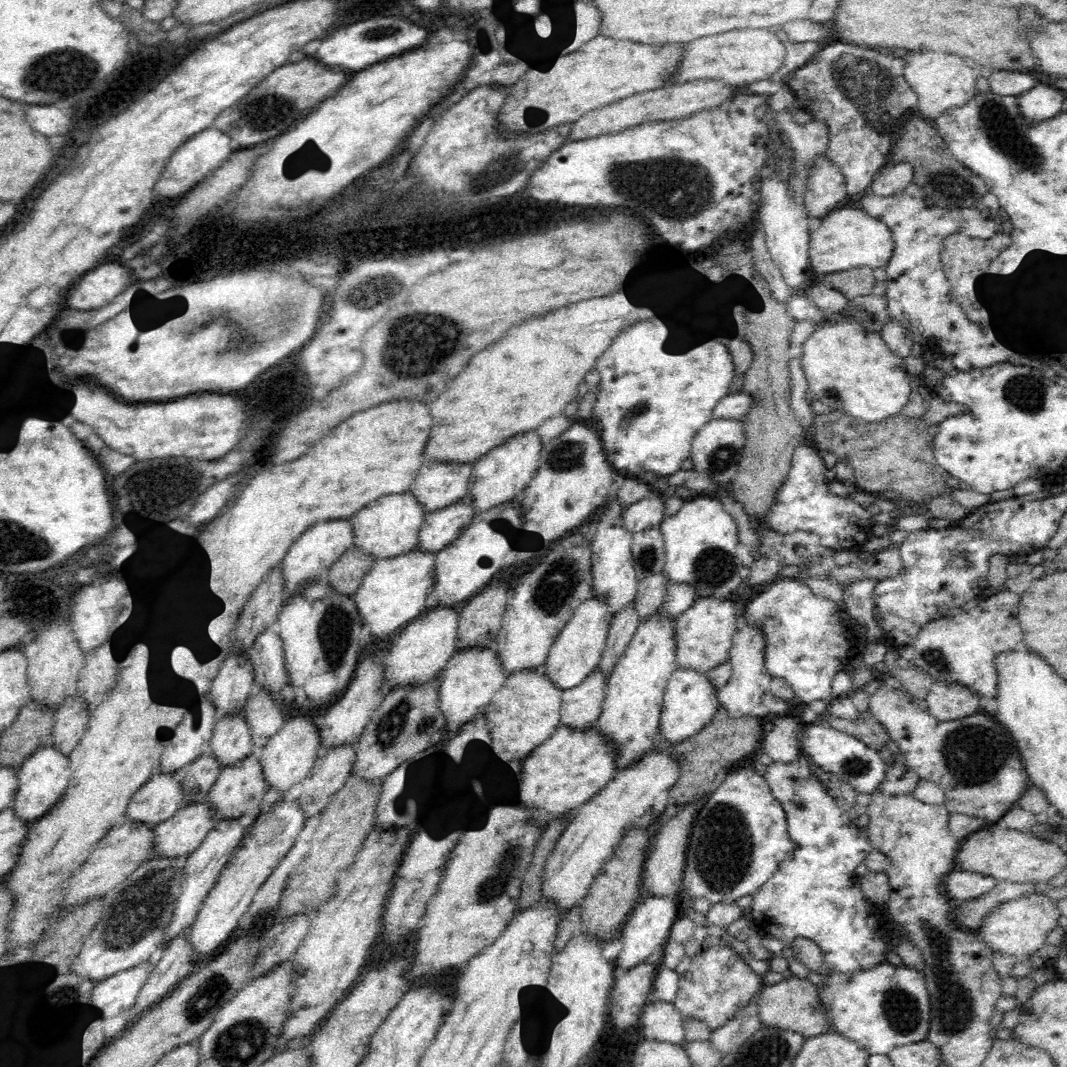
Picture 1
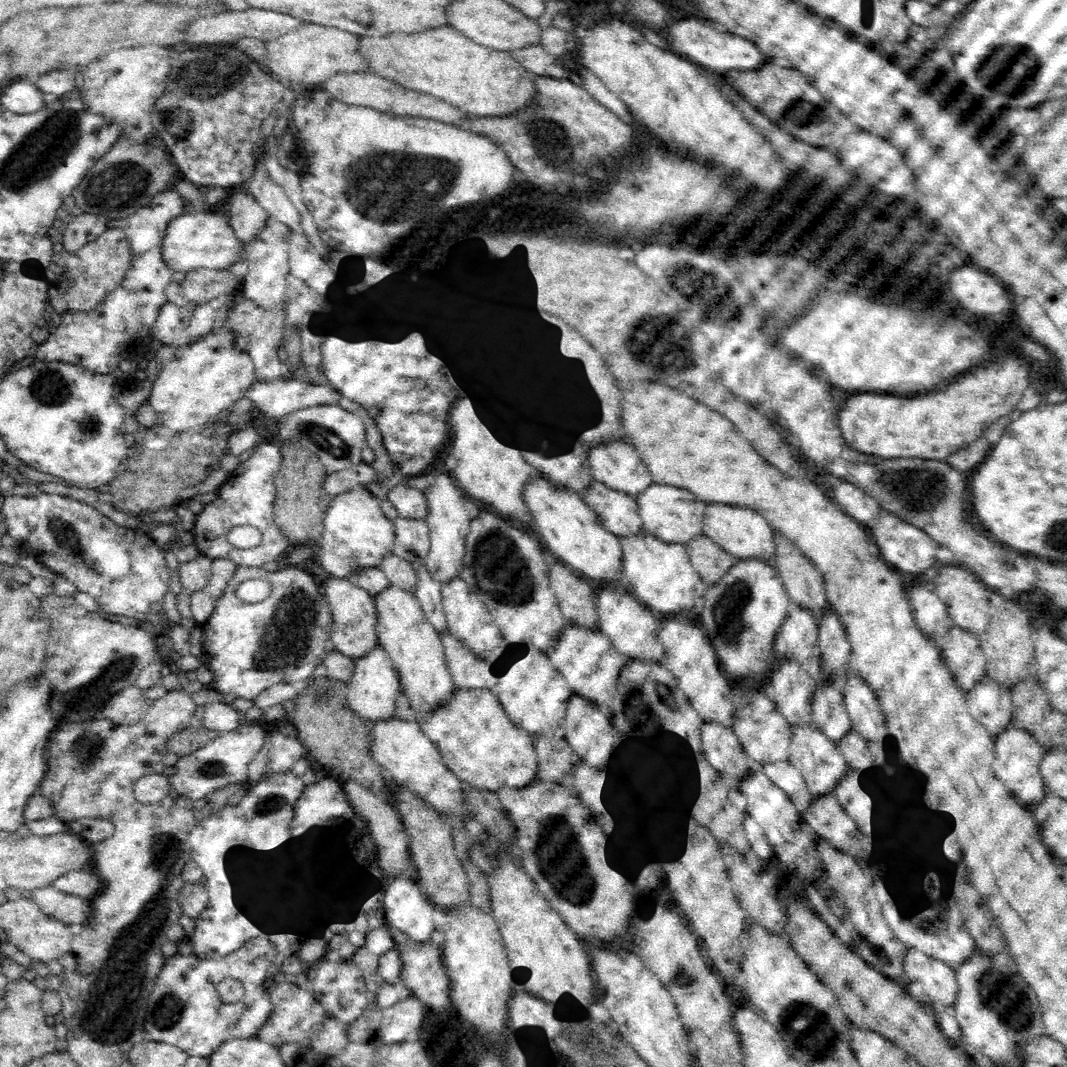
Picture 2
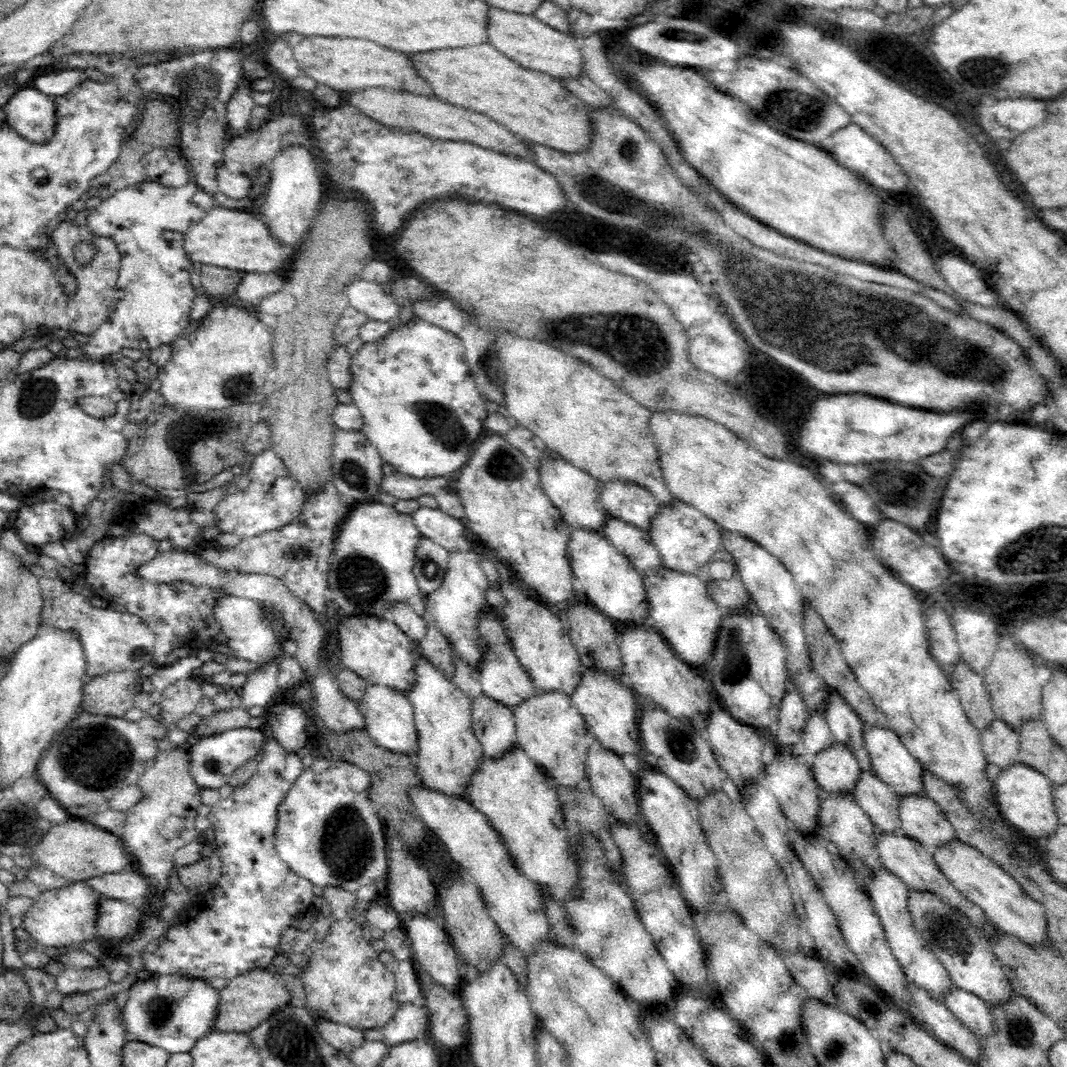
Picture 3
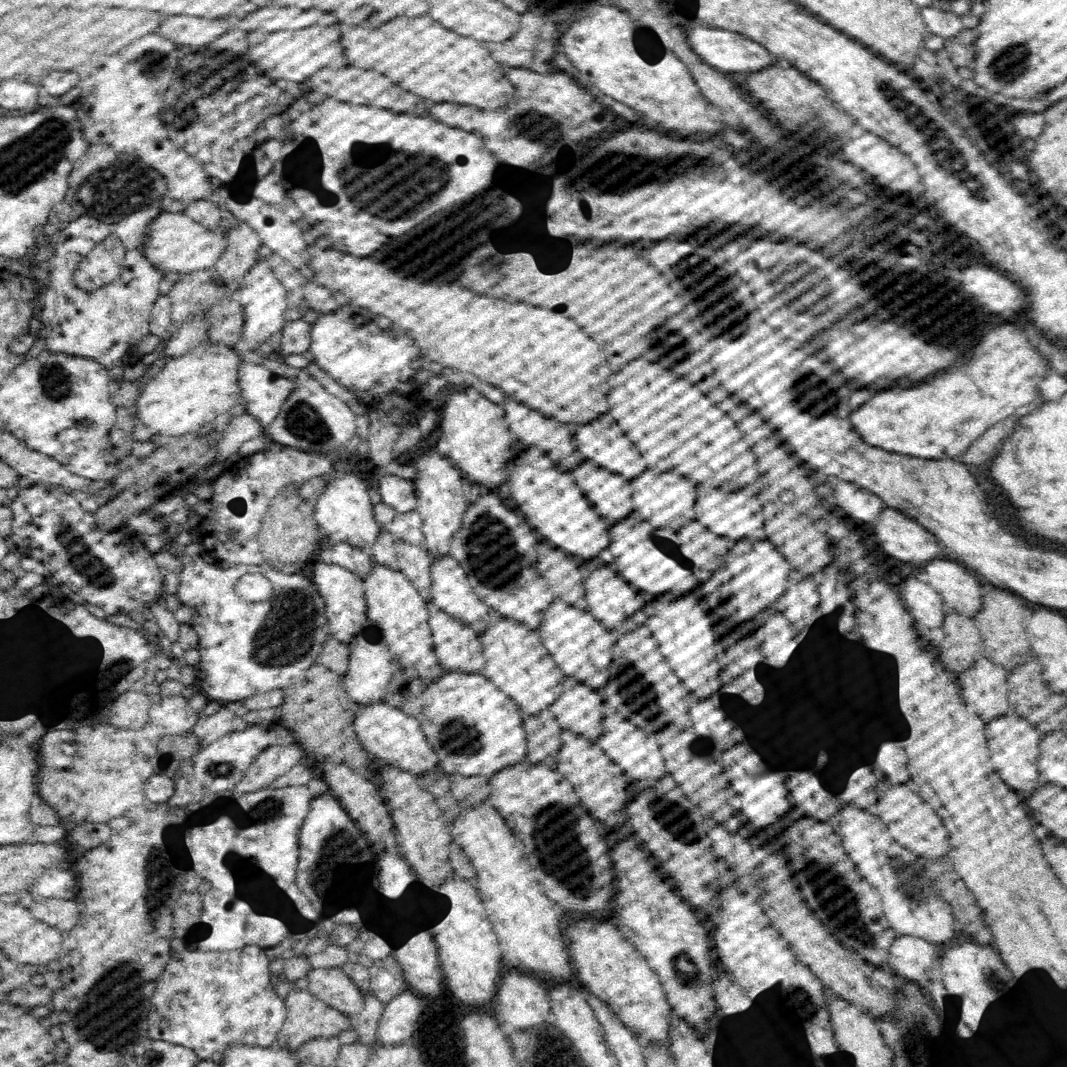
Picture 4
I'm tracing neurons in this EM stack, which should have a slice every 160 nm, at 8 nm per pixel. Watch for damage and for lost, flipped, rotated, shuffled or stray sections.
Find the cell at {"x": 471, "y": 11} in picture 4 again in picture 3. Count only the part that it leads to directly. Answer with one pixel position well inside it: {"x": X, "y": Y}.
{"x": 536, "y": 46}

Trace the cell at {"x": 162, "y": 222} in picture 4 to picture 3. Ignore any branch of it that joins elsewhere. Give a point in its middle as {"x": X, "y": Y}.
{"x": 224, "y": 238}

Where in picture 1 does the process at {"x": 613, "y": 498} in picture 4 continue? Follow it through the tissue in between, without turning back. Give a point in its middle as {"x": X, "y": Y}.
{"x": 440, "y": 529}

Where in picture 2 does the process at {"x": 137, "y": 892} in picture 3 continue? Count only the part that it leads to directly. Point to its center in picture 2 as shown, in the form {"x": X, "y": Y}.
{"x": 83, "y": 884}

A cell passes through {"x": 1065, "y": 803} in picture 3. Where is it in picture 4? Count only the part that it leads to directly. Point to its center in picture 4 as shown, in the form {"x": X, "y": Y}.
{"x": 1062, "y": 762}

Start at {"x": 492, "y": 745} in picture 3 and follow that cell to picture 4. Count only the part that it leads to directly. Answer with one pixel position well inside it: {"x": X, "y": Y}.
{"x": 458, "y": 650}

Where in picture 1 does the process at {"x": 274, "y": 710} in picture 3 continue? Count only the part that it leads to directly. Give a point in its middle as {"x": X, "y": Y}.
{"x": 783, "y": 744}

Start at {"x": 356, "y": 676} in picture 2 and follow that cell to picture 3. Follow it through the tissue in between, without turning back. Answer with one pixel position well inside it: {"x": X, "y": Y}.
{"x": 388, "y": 716}

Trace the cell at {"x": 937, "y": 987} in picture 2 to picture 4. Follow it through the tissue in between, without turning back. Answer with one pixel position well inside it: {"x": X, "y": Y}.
{"x": 912, "y": 957}

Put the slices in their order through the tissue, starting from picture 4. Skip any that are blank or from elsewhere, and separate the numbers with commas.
4, 2, 1, 3

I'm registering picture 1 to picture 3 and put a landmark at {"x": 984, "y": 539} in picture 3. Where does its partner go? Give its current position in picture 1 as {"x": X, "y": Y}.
{"x": 82, "y": 539}

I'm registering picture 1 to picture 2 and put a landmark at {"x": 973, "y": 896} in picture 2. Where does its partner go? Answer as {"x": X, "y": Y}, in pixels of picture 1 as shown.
{"x": 93, "y": 896}

